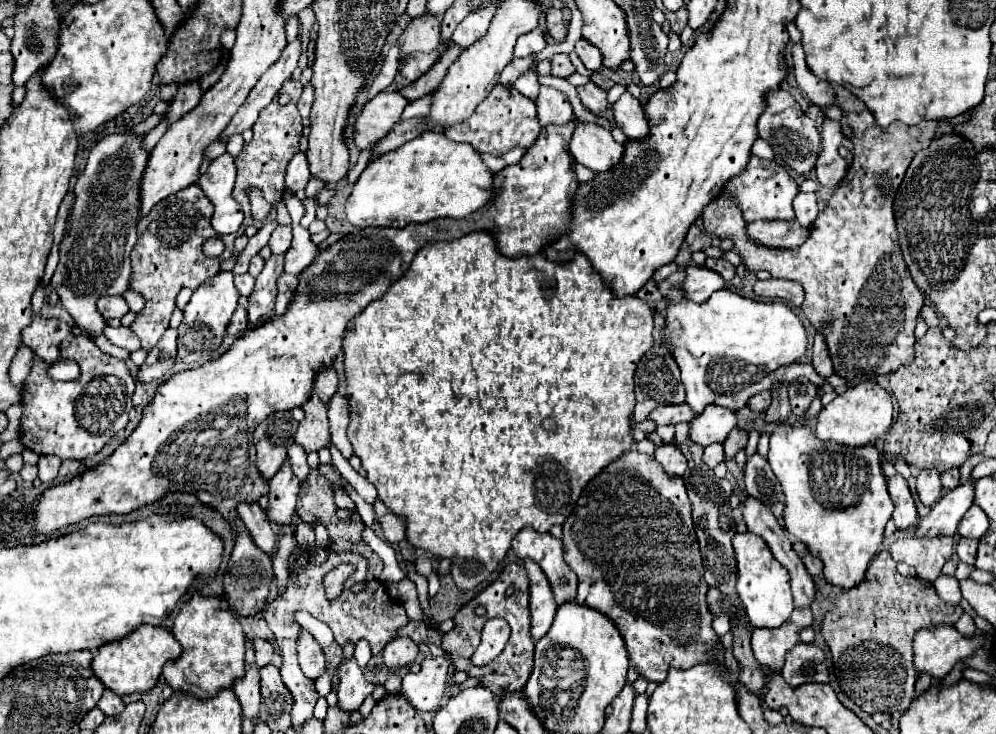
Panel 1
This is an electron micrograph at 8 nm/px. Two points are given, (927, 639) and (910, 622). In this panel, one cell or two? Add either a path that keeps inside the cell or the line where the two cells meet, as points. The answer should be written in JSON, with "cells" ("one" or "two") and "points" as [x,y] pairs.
{"cells":"two","points":[[917,677],[915,675],[915,668],[913,663],[913,643],[915,635],[917,635],[918,633],[918,630],[926,629],[931,625],[954,625]]}

